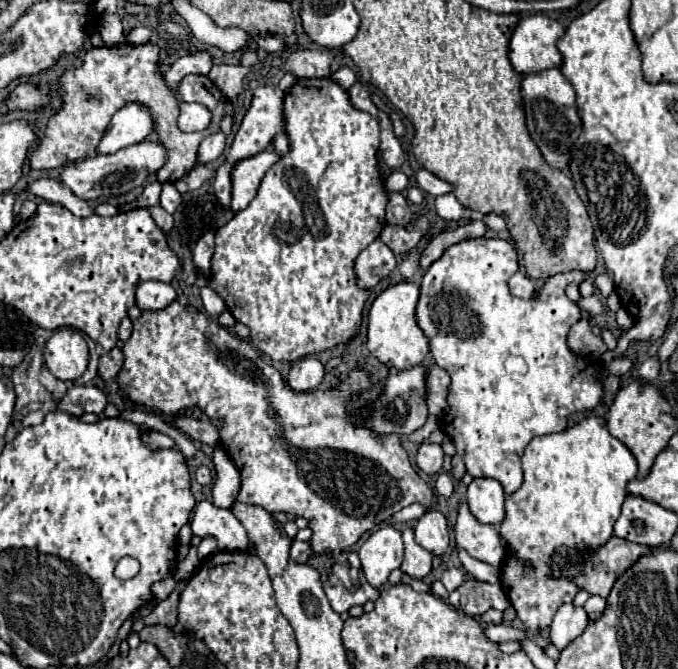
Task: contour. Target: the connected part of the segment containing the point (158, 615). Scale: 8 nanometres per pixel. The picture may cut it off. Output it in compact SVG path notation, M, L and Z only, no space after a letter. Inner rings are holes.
M177 582L177 588L173 594L169 594L163 602L159 602L151 614L143 616L141 620L137 620L131 628L129 634L133 632L141 632L143 626L175 626L177 624L177 602L179 602L179 592L183 590L185 582Z

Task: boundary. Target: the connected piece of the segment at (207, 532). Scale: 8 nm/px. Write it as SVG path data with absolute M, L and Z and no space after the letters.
M199 502L195 506L191 530L199 538L217 538L221 550L245 550L249 544L247 532L231 510L215 508L211 502Z

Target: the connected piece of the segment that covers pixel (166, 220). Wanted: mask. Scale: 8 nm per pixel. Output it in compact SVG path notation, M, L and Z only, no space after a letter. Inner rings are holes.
M151 206L151 208L147 208L149 212L151 212L151 216L153 216L153 220L157 222L157 226L161 228L161 230L171 230L171 226L173 226L173 216L169 214L169 212L165 212L161 206Z

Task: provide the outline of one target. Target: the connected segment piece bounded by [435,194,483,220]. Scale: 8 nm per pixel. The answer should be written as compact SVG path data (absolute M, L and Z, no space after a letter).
M443 194L443 196L437 196L435 200L435 208L437 208L437 214L443 218L443 220L459 220L463 216L471 216L471 218L483 218L483 214L479 212L473 212L473 210L465 210L457 198L453 194Z

